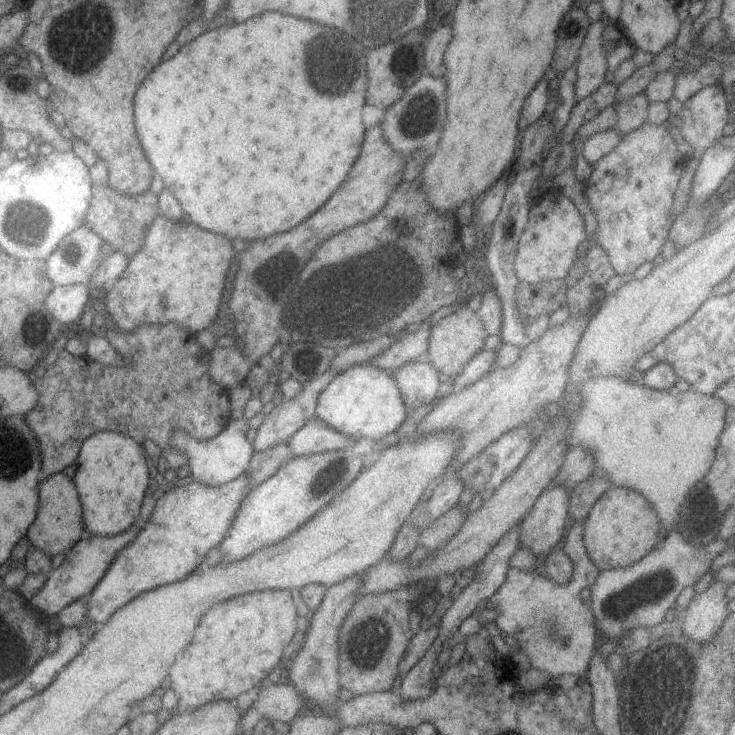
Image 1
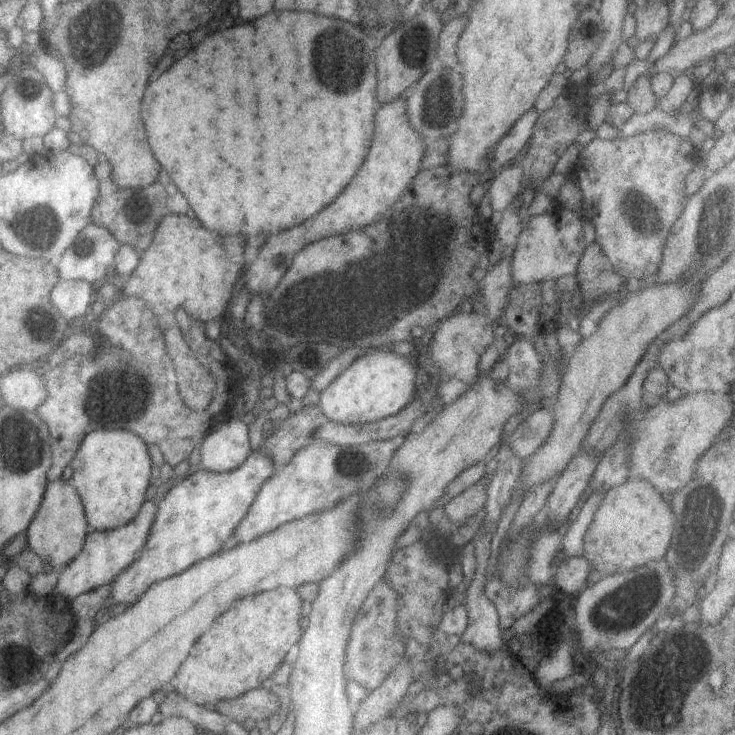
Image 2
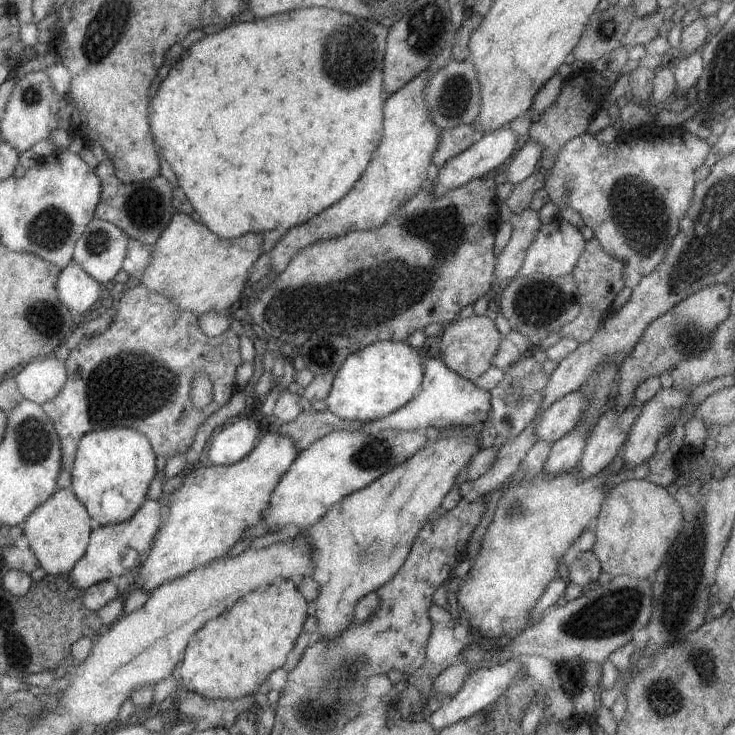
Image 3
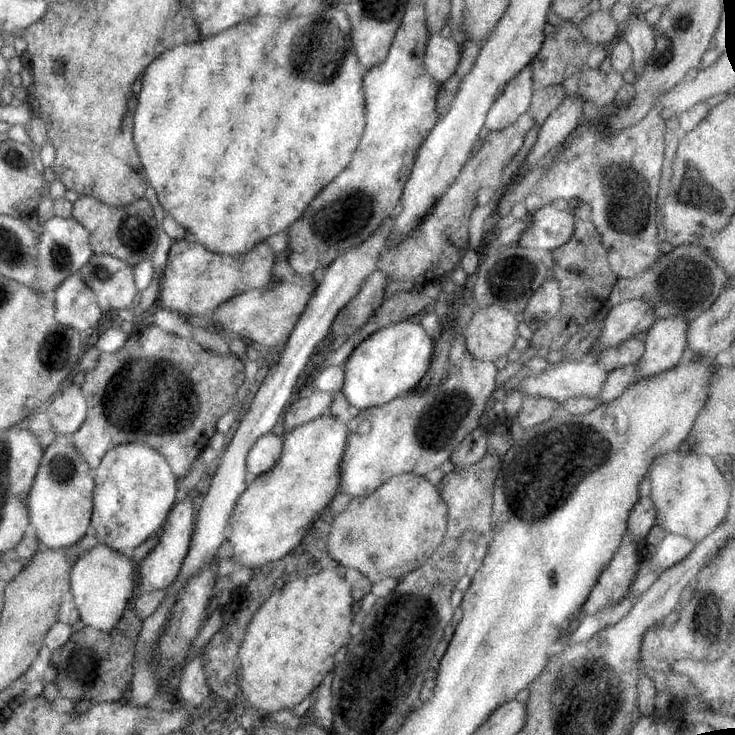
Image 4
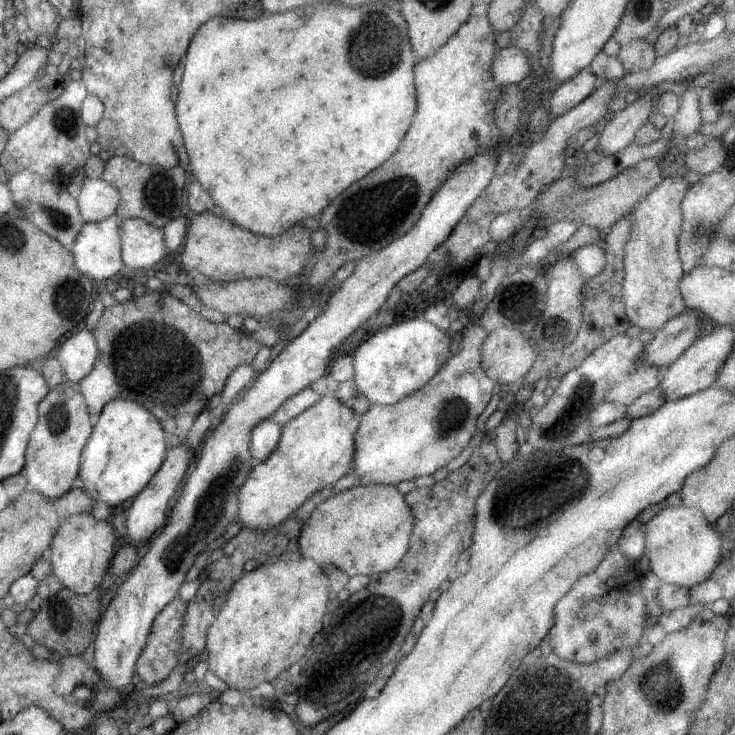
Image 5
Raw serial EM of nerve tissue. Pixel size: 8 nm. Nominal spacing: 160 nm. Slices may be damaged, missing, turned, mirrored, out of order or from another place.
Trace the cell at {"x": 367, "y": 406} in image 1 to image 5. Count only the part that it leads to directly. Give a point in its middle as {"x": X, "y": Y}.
{"x": 397, "y": 361}

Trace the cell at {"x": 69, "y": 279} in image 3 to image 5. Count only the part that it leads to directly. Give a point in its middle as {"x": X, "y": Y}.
{"x": 96, "y": 253}

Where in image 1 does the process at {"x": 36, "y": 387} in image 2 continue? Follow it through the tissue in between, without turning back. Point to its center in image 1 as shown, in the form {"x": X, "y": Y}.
{"x": 10, "y": 393}

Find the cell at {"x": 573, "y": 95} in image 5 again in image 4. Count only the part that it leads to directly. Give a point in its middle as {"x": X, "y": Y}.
{"x": 515, "y": 99}

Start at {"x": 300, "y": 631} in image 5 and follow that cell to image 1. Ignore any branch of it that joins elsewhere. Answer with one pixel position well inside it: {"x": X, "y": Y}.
{"x": 238, "y": 643}

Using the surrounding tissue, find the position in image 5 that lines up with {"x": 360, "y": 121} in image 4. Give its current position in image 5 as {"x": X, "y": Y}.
{"x": 396, "y": 123}

